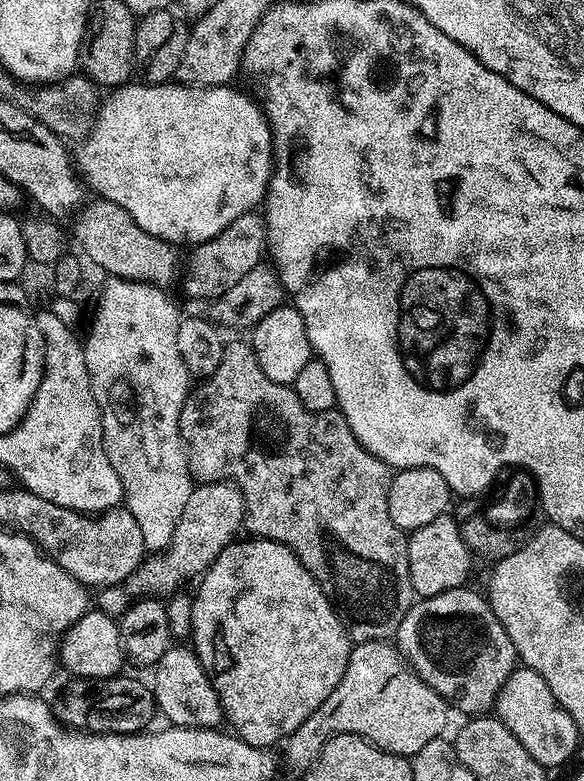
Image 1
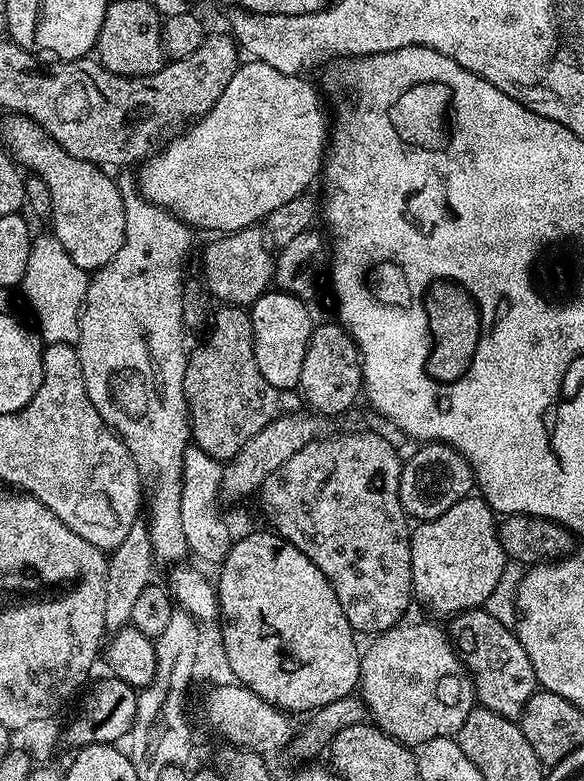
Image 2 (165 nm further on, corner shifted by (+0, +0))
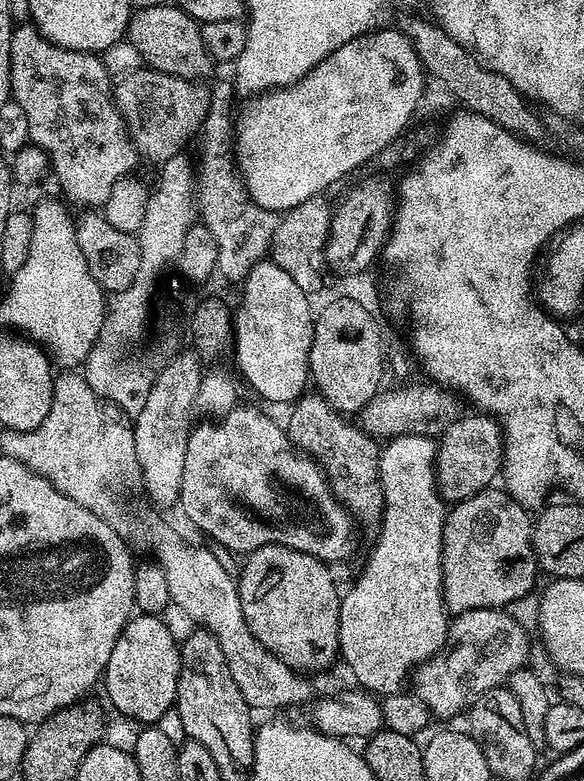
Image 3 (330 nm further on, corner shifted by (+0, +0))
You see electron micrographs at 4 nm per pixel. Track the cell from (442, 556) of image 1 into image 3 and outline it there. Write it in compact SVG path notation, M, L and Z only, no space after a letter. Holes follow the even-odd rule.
M496 486L483 488L478 494L455 501L448 508L442 534L442 582L444 605L448 607L449 613L459 614L475 608L503 609L505 606L512 606L508 604L515 600L522 599L535 586L538 565L532 545L533 523L529 509Z

